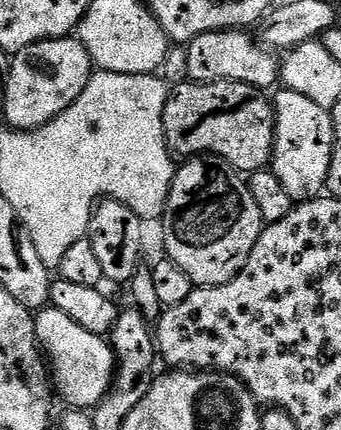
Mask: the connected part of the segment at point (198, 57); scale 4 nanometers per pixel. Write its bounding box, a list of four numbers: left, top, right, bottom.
[186,29,281,89]

